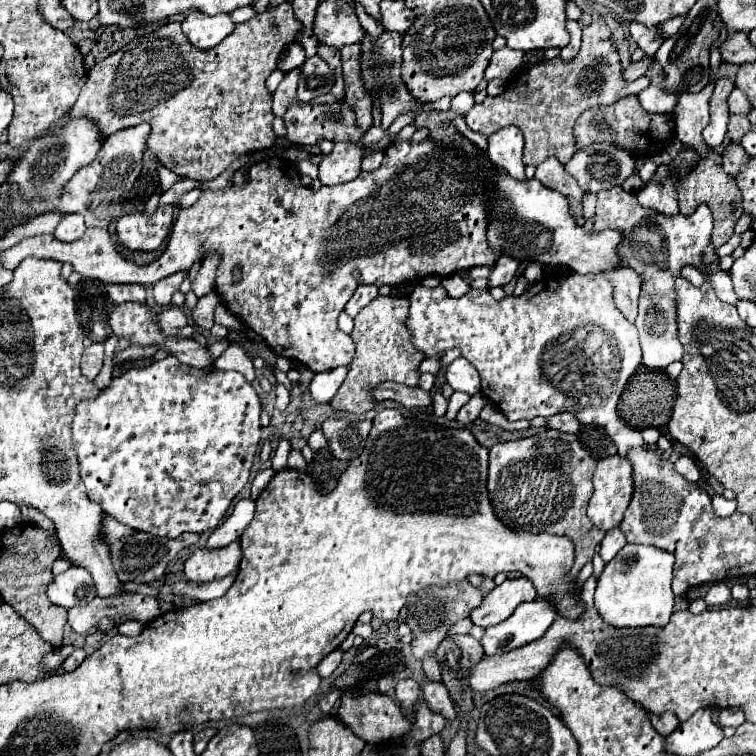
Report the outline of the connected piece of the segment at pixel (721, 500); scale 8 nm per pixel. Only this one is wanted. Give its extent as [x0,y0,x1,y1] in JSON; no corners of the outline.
[713,496,735,516]

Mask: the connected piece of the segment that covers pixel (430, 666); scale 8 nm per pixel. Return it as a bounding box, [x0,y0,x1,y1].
[422,651,441,680]

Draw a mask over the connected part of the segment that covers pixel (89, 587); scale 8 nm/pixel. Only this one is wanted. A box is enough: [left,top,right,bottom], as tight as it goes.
[47,566,95,608]

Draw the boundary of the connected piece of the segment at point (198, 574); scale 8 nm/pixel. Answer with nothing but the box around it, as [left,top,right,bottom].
[185,542,241,584]

